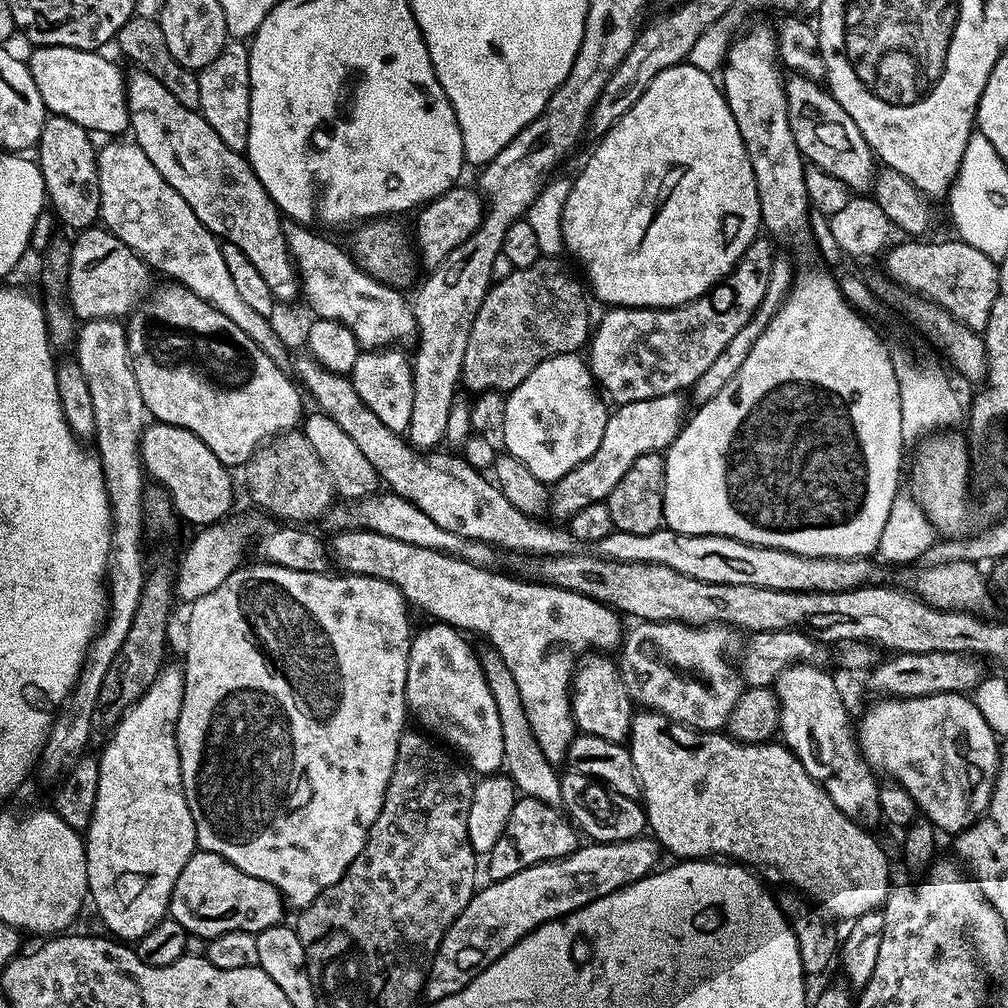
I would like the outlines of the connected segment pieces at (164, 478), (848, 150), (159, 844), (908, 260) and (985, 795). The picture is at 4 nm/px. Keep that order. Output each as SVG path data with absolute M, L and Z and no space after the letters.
M159 422L149 423L140 437L140 459L144 461L145 473L151 479L153 476L156 479L153 481L172 499L172 506L181 521L189 520L195 526L207 526L227 517L224 515L232 508L232 476L228 473L231 471L212 453L206 442L199 440L190 430Z
M789 75L784 85L784 93L788 99L790 130L794 134L794 142L798 142L800 155L805 161L817 164L822 170L826 170L826 174L834 174L834 178L838 178L838 182L842 182L853 193L867 193L876 179L878 161L866 138L862 138L862 130L854 126L854 118L850 118L850 114L846 114L842 106L838 106L831 92L817 81L807 80L805 76Z
M164 666L156 675L156 680L149 685L146 694L138 698L128 707L124 717L118 721L115 728L111 729L108 745L104 753L99 753L100 773L98 774L98 798L94 802L94 814L86 833L86 874L88 875L88 895L91 903L96 903L95 915L108 928L109 933L121 942L138 942L154 926L158 926L160 920L169 915L168 904L172 900L174 882L178 882L178 874L182 874L182 866L190 862L192 853L197 851L196 827L194 818L190 814L190 806L186 802L186 794L182 786L182 770L178 758L178 742L176 741L176 727L178 726L178 714L182 710L182 694L184 693L184 674L179 667L170 668Z
M916 238L904 242L908 244L893 243L883 257L884 268L888 271L885 272L887 279L903 285L913 294L925 296L927 300L940 304L966 326L983 330L988 325L990 310L998 292L1000 269L997 261L982 250L974 250L974 246L959 238L951 239L941 244L920 244L924 242Z
M943 692L942 694L934 694L933 696L909 696L907 698L880 698L875 701L864 712L864 717L858 720L858 747L860 755L864 757L869 768L882 771L888 775L895 783L900 784L908 793L910 798L914 798L917 809L928 820L935 825L937 829L945 828L949 834L963 832L969 828L971 824L975 824L977 820L983 816L988 808L988 803L992 797L992 787L996 785L996 769L1000 762L1000 753L998 751L998 736L992 731L992 728L986 722L986 718L982 718L982 714L978 710L975 699L969 698L967 695L958 692Z

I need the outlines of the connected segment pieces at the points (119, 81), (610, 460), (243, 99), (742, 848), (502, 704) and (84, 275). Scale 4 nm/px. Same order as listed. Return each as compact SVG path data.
M36 46L26 63L42 94L45 109L53 116L65 116L70 122L88 129L89 133L109 132L116 138L129 131L128 94L124 91L125 73L112 60L100 56L99 51L87 52L77 48Z
M671 392L658 398L646 398L642 402L622 404L611 413L606 422L606 430L602 430L602 442L598 442L598 450L590 454L574 470L570 470L555 481L550 488L550 512L556 516L571 518L586 506L603 504L609 494L622 482L622 474L630 470L642 456L651 452L663 453L678 438L681 428L686 423L683 395Z
M236 38L229 39L218 58L214 58L210 66L199 69L198 98L198 111L214 134L218 134L218 138L222 138L230 150L243 153L248 147L250 130L250 58L247 43Z
M651 710L638 712L630 720L630 751L636 777L640 780L642 807L647 827L665 853L673 852L681 861L727 858L729 861L739 862L744 866L751 865L765 881L773 880L774 883L780 884L785 880L788 883L785 885L791 886L811 898L829 917L831 917L830 915L841 916L845 922L857 920L859 916L867 912L883 909L890 887L890 879L888 880L888 860L884 857L879 842L868 833L871 831L867 827L855 824L853 820L846 818L846 814L842 814L842 810L838 810L838 806L834 806L834 802L830 802L830 794L826 794L824 787L818 782L814 782L814 778L810 778L810 774L806 774L802 762L798 762L798 758L792 751L785 748L783 743L744 744L720 730L700 732L696 728L687 728L685 724L679 724L676 720L663 716L660 712Z
M488 650L488 653L482 656L482 667L489 677L500 676L494 680L495 687L493 687L492 693L496 699L498 714L502 722L506 774L515 782L517 791L521 795L534 797L552 807L559 807L561 805L561 775L557 767L542 754L542 750L530 730L530 722L524 713L522 698L518 694L518 686L514 682L514 678L508 675L508 668L494 650Z
M103 226L85 228L77 236L80 237L72 240L66 297L77 321L127 317L149 295L153 287L153 269L140 259L133 248L126 246L126 242Z

